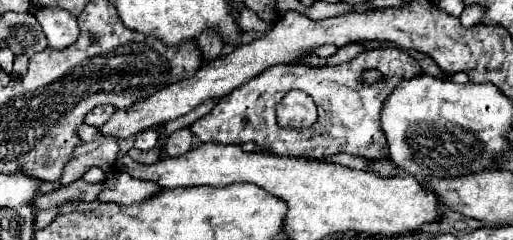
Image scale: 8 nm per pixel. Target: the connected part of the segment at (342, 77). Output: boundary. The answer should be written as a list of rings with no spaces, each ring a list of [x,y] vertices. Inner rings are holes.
[[[375,48],[363,50],[357,58],[349,62],[341,62],[335,66],[307,66],[307,64],[279,64],[271,66],[253,82],[239,86],[233,94],[225,96],[207,116],[199,118],[189,130],[201,142],[217,142],[217,144],[245,144],[255,142],[261,150],[277,154],[277,156],[307,156],[321,158],[337,152],[347,152],[355,156],[363,156],[367,160],[379,160],[387,156],[387,140],[381,132],[379,114],[381,106],[387,100],[389,92],[393,92],[401,80],[413,78],[421,74],[421,66],[417,60],[407,56],[399,48]],[[365,70],[381,72],[381,80],[375,84],[367,84],[363,80]],[[289,90],[307,92],[319,110],[319,118],[311,128],[305,130],[285,130],[275,122],[275,104]]]

